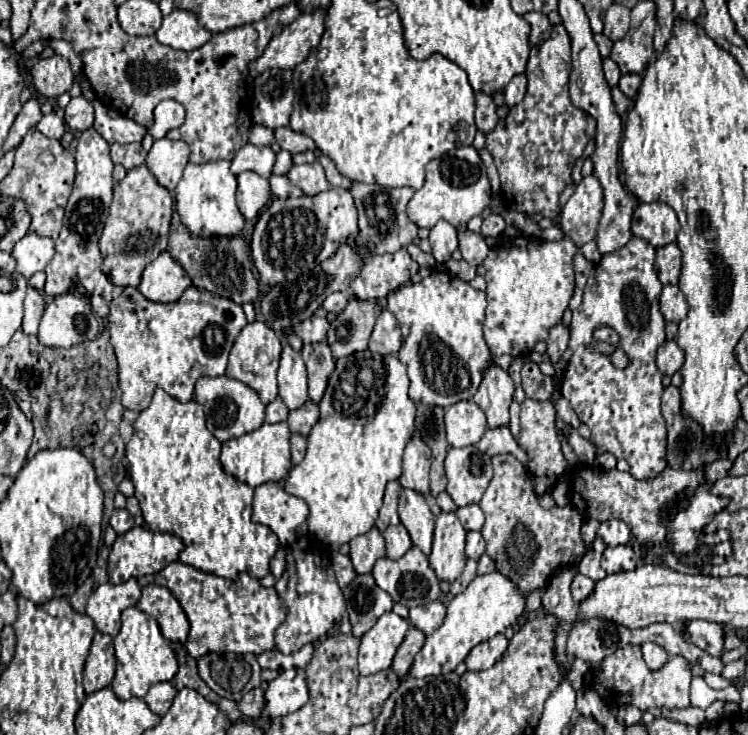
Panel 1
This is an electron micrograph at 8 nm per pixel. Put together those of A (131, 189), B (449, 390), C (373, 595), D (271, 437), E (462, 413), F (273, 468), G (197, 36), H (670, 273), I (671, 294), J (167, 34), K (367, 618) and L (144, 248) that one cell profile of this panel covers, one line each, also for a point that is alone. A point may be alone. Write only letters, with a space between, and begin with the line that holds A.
A L
B
C K
D F
E
G J
H
I

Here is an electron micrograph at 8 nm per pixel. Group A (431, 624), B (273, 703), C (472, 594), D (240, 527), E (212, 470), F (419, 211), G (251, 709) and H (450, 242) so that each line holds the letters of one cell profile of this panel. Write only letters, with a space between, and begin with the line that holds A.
A
B
C
D E
F
G
H

